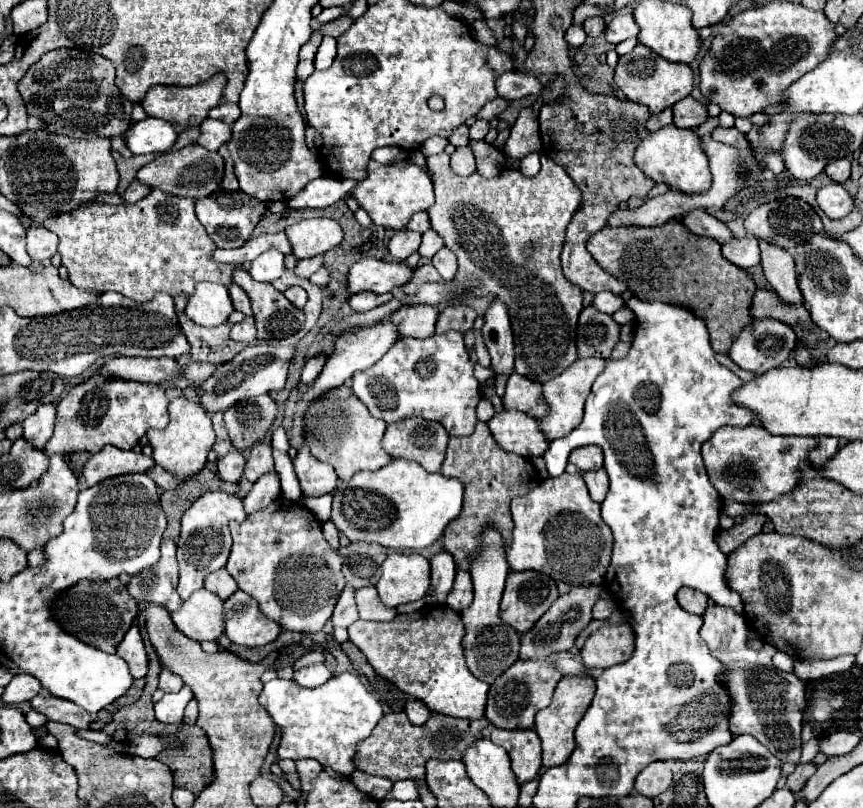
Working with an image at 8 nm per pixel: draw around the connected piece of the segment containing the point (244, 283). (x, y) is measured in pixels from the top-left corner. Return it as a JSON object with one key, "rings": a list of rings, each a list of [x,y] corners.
{"rings":[[[241,267],[233,271],[233,283],[243,287],[251,299],[259,339],[283,339],[301,329],[305,321],[303,311],[291,305],[271,283],[251,279]]]}

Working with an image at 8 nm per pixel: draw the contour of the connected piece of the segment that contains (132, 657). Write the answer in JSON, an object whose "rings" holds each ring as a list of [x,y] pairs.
{"rings":[[[135,625],[127,631],[123,641],[119,643],[117,655],[127,661],[129,671],[131,671],[131,675],[135,679],[145,677],[145,673],[147,673],[147,653],[145,653],[145,647],[143,647],[141,633],[139,633],[139,629]]]}

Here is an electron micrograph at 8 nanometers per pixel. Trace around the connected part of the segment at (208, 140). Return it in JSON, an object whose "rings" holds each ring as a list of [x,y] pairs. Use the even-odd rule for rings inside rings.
{"rings":[[[205,119],[201,123],[201,137],[197,141],[197,145],[205,147],[207,151],[219,151],[219,147],[223,143],[227,143],[231,139],[231,127],[223,121],[215,121],[215,119]]]}

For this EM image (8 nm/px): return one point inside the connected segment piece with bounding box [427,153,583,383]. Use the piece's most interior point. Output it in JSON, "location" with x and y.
{"location":[498,216]}

